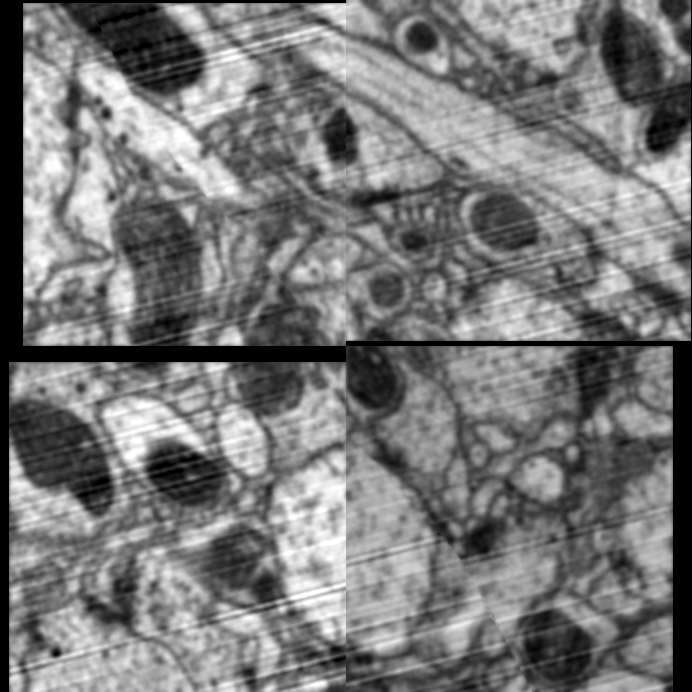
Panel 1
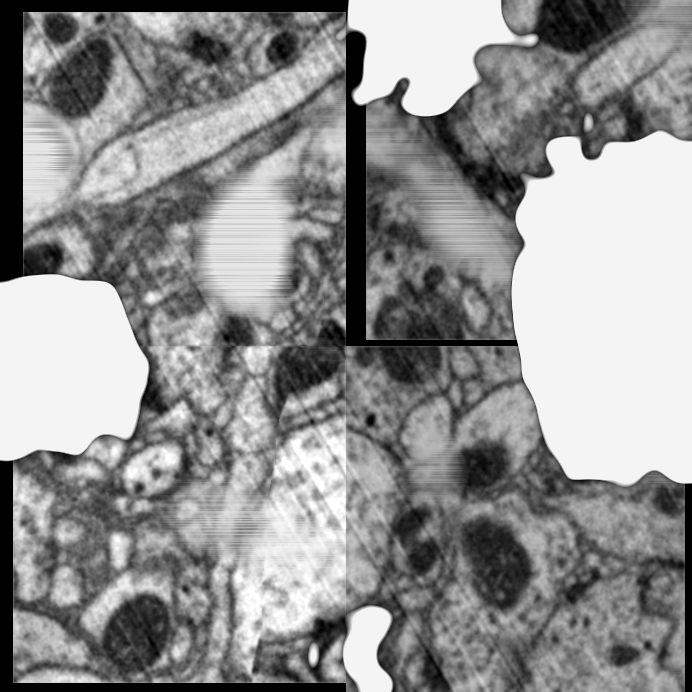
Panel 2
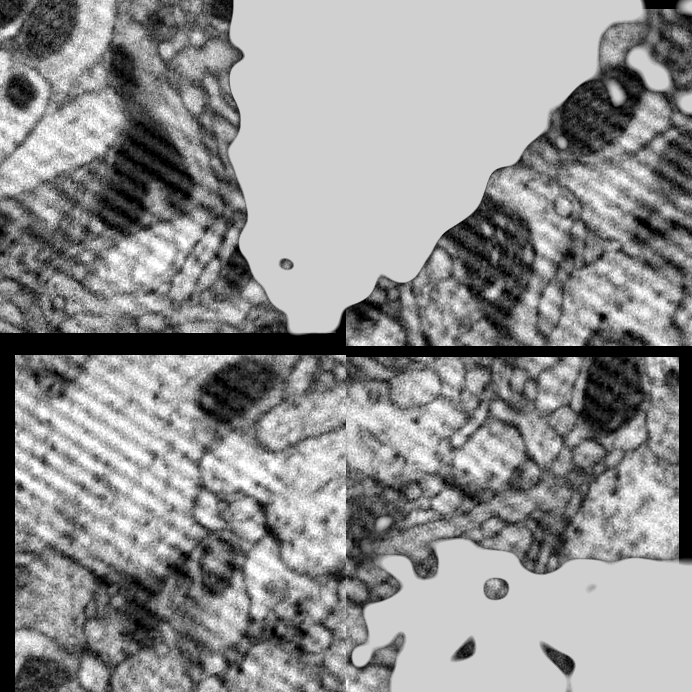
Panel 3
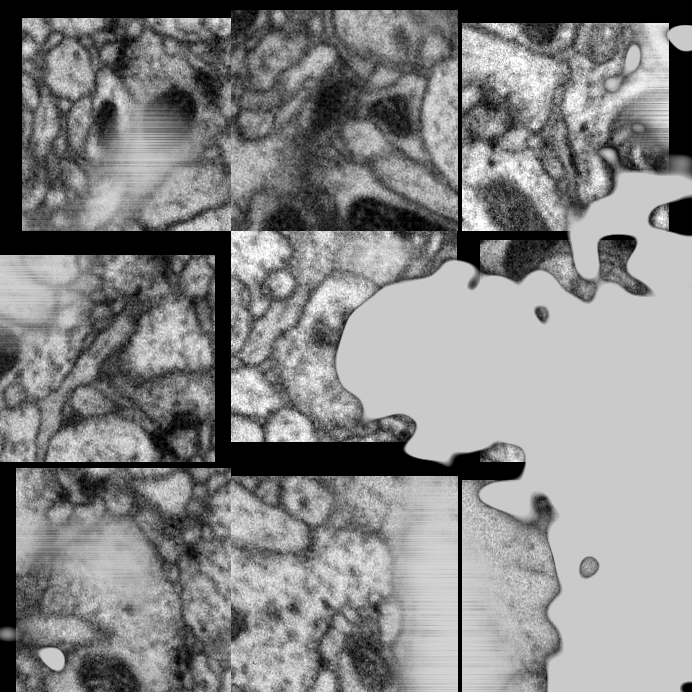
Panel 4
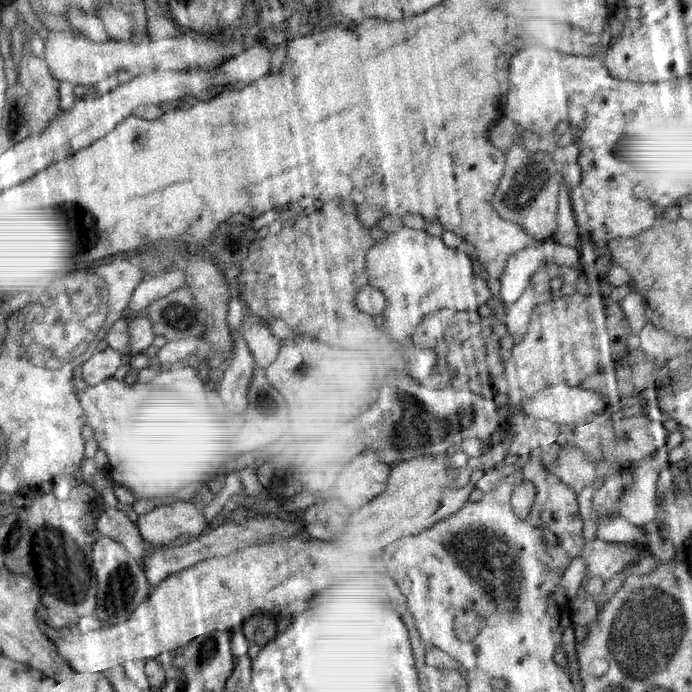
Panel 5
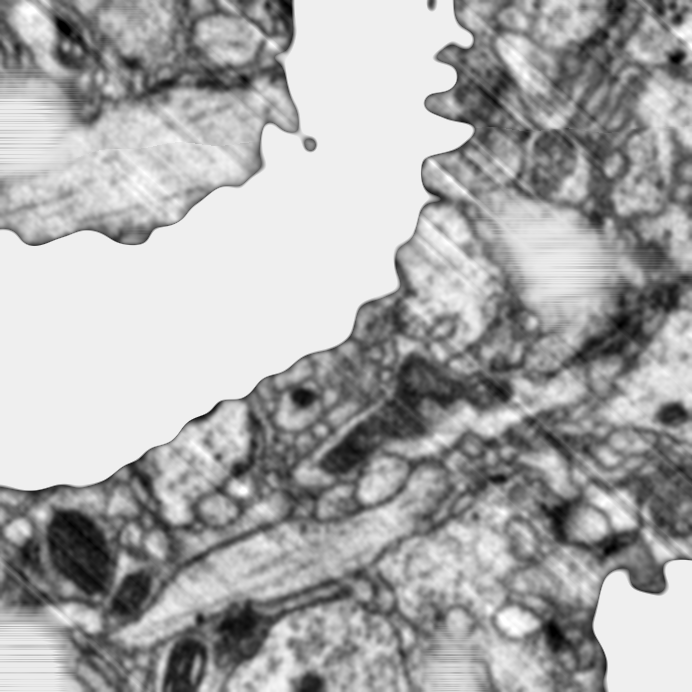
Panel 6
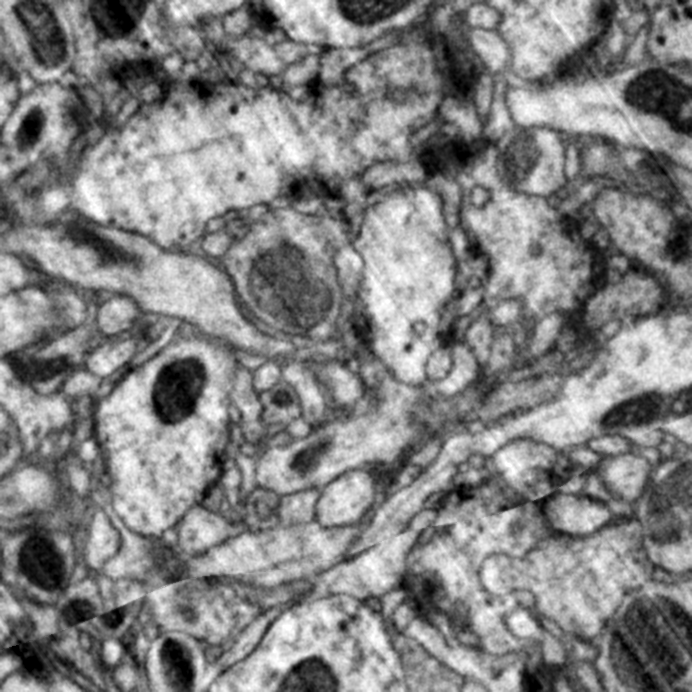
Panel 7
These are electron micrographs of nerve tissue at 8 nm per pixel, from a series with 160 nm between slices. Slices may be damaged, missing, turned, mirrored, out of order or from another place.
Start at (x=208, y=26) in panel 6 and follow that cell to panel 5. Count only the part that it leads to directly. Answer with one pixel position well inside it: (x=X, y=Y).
(x=73, y=58)

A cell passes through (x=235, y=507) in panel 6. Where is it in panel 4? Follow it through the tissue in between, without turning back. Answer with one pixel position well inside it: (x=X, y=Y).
(x=69, y=71)

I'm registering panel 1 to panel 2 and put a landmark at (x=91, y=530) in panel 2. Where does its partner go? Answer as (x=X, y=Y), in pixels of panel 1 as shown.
(x=598, y=531)

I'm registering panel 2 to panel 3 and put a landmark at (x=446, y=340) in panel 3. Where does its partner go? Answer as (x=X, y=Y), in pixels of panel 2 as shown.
(x=442, y=657)

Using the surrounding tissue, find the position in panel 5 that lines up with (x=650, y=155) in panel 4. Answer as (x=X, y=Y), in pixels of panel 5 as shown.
(x=496, y=585)

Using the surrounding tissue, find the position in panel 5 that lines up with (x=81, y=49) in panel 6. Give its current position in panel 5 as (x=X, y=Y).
(x=77, y=57)

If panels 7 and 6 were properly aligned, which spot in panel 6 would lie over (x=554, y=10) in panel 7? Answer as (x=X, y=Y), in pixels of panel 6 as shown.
(x=556, y=6)

